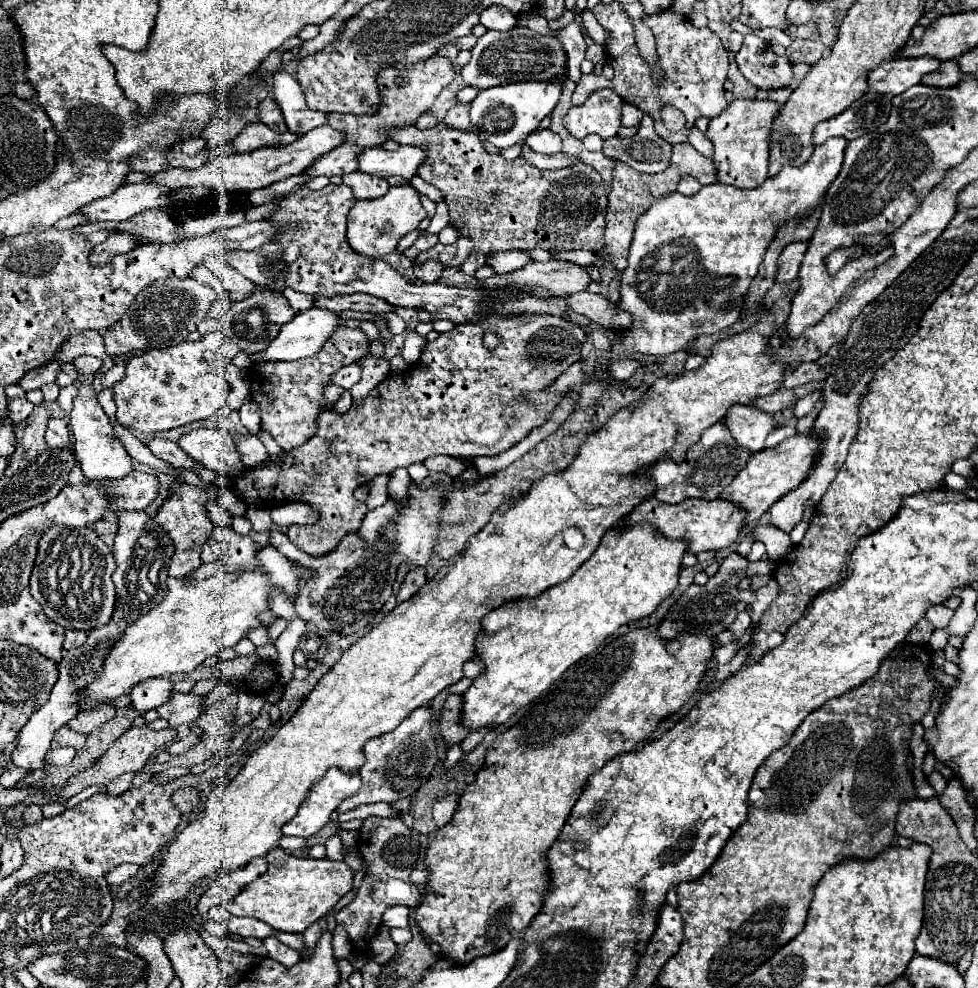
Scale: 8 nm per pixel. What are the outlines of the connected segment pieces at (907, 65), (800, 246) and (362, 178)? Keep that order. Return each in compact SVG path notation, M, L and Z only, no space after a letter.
M902 57L902 59L884 61L882 65L870 71L868 85L878 93L900 95L908 87L918 85L926 73L936 71L938 65L940 61L934 57L914 57L914 59Z
M796 241L796 243L790 243L784 247L784 251L778 259L778 277L776 277L778 283L788 283L798 277L798 269L800 269L806 249L808 249L806 241Z
M362 171L348 173L342 179L352 189L352 193L354 193L356 199L378 199L378 197L386 195L386 191L390 187L386 183L386 179L380 179L380 177L362 173Z

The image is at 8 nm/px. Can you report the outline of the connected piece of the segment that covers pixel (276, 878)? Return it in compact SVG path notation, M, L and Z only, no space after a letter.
M280 847L270 849L266 859L268 871L244 887L232 903L222 905L230 915L250 915L268 923L276 931L304 933L352 889L352 869L344 861L300 859L288 855Z

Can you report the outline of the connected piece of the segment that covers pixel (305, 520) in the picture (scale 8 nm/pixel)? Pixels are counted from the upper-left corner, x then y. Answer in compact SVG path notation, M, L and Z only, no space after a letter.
M284 501L276 509L272 509L272 521L278 527L290 527L290 525L314 525L320 519L318 509L308 503L292 503Z

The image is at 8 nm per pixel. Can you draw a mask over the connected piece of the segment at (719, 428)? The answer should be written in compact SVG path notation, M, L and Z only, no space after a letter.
M722 421L714 423L710 429L706 429L702 433L700 441L692 445L692 465L688 465L686 461L674 463L670 459L662 459L648 469L650 479L658 485L654 497L664 503L680 503L688 497L716 499L722 493L722 489L726 489L730 485L730 481L742 471L742 467L746 465L750 455L752 453L748 449L740 447L734 441L734 437L730 435L730 431L726 429L726 425Z

